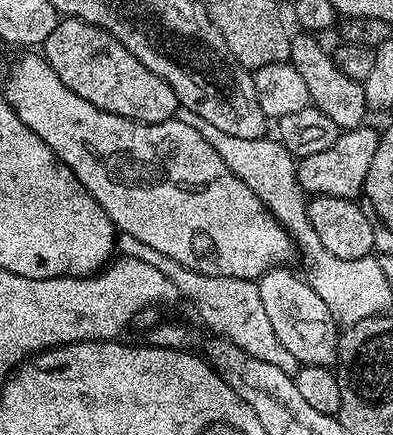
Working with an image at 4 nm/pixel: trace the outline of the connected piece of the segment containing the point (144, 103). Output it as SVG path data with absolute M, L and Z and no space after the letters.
M77 17L57 20L54 31L50 31L44 41L42 55L50 67L54 67L54 75L58 75L74 95L82 95L86 103L110 115L122 115L144 125L157 125L173 120L181 108L174 87L170 87L166 79L154 75L150 67L142 67L142 63L114 39L114 35Z

